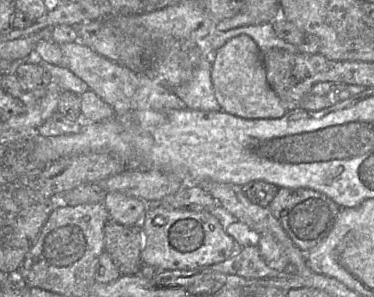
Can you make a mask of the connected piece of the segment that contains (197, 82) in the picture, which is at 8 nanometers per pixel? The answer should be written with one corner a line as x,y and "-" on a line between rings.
210,35
196,44
201,48
201,59
192,78
172,91
188,109
206,112
220,111
222,109
214,95
211,80
213,53
210,51

